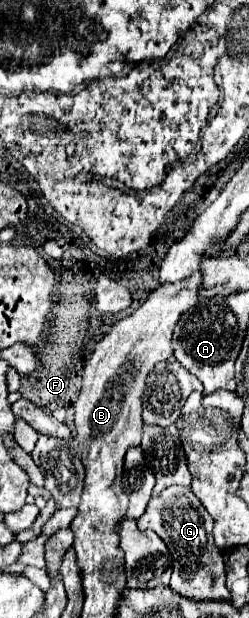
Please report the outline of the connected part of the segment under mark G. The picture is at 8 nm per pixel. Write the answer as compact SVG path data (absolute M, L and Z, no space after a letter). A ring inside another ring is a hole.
M168 487L160 495L154 495L146 507L146 513L136 519L142 531L152 529L162 537L172 555L172 579L170 587L188 599L230 599L226 589L226 569L222 551L214 543L214 521L204 509L200 499L190 487Z

